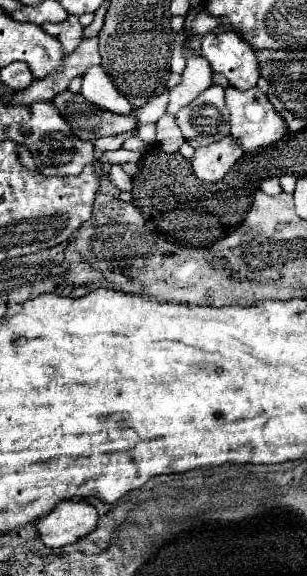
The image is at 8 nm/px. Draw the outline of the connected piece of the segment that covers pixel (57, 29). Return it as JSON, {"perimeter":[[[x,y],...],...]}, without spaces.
{"perimeter":[[[69,16],[61,24],[43,24],[41,28],[61,42],[63,54],[71,54],[83,40],[83,26],[79,24],[77,16]]]}

